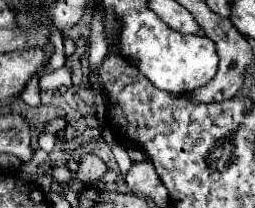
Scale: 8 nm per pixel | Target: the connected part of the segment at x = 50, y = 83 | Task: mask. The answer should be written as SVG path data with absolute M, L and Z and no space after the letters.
M64 66L52 74L46 74L40 78L40 90L56 90L60 86L72 86L72 80L70 80L70 70Z

